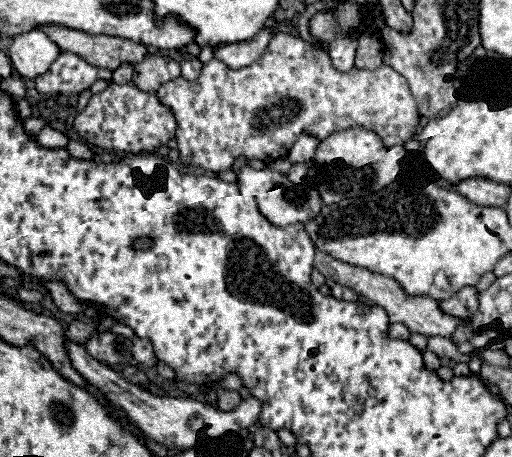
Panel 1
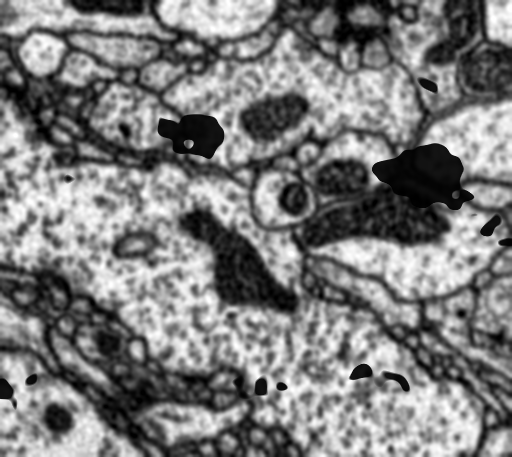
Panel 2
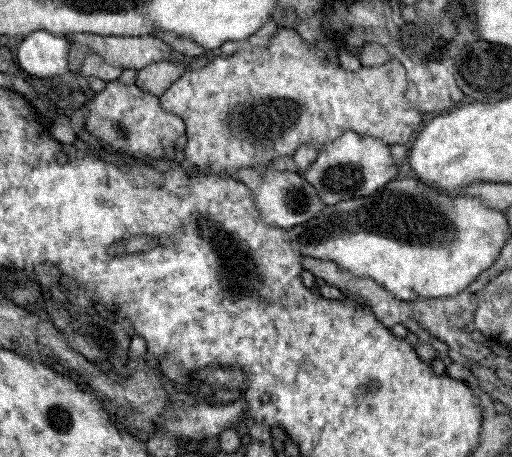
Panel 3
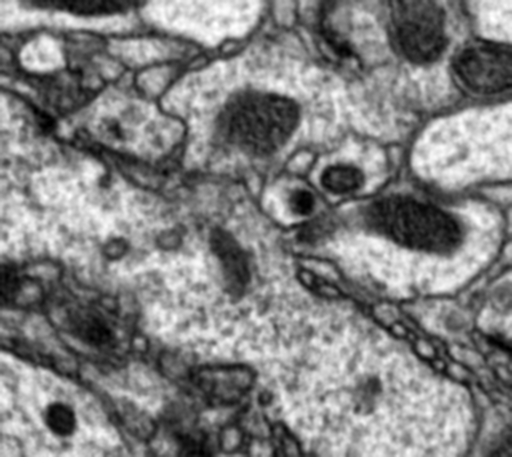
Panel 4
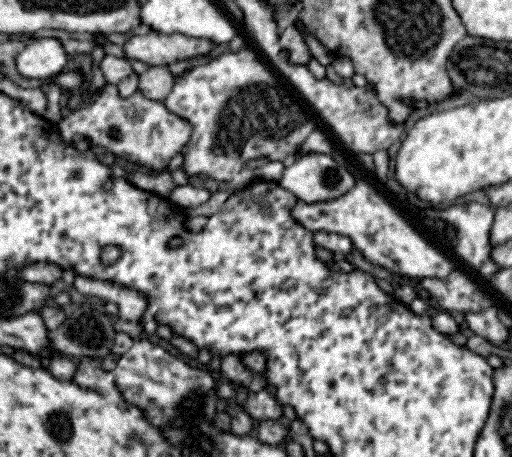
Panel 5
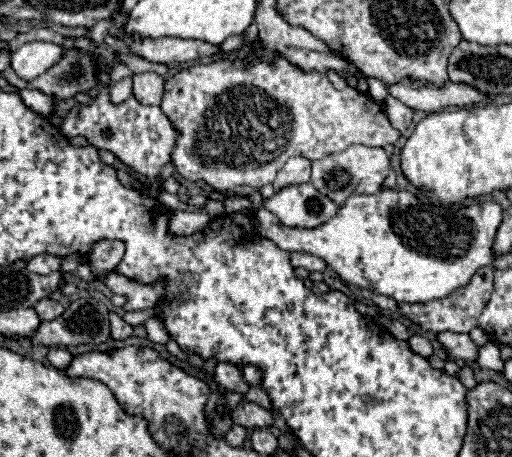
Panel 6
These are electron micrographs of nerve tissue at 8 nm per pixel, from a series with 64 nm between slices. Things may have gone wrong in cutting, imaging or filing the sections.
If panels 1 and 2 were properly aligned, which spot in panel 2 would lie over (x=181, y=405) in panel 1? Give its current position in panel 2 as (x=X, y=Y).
(x=173, y=407)

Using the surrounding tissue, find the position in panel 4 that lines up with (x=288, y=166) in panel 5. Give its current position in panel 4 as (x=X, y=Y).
(x=267, y=190)

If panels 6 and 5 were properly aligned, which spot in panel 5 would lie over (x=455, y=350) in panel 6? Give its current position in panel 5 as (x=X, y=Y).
(x=477, y=324)

